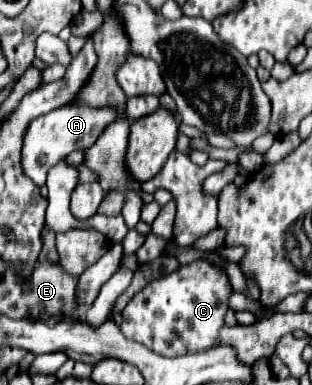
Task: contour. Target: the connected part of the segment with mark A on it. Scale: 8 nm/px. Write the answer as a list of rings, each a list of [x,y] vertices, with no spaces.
[[[65,105],[33,119],[23,137],[21,167],[25,175],[29,175],[35,185],[41,187],[47,179],[47,171],[57,165],[57,161],[63,161],[71,151],[87,149],[93,145],[93,141],[101,135],[101,129],[111,121],[115,121],[113,109],[93,109],[89,105]]]

